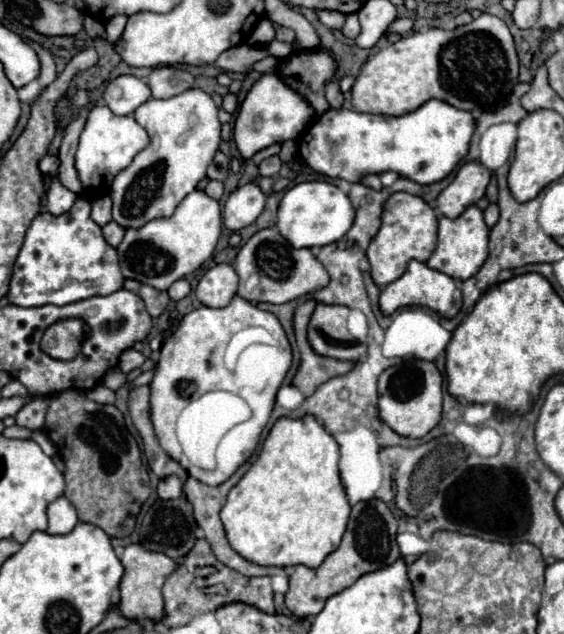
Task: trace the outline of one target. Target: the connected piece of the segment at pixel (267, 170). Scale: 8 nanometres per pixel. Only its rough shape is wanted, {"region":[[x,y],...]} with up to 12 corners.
{"region":[[274,157],[258,165],[260,175],[276,177],[282,161]]}

